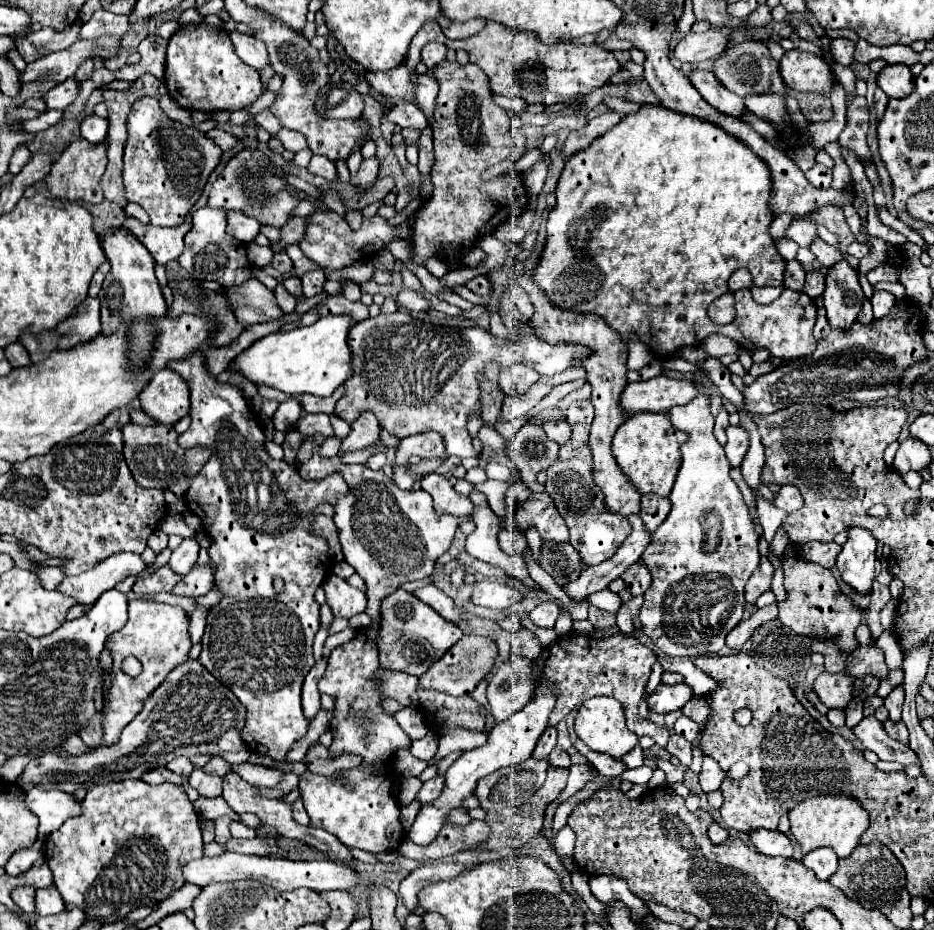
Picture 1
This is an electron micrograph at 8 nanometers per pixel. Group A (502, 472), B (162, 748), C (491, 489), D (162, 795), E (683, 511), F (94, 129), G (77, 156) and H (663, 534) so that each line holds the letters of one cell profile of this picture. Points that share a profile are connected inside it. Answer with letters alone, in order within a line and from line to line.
A
B
C
D
E H
F
G

